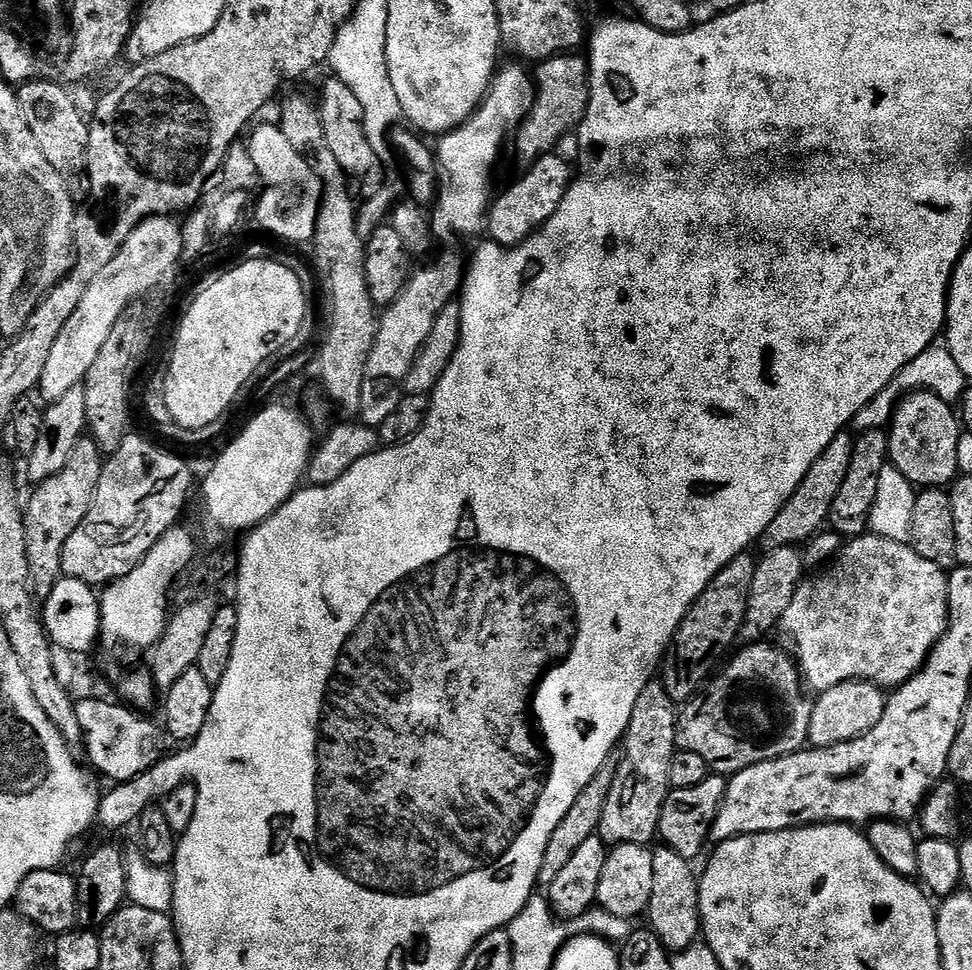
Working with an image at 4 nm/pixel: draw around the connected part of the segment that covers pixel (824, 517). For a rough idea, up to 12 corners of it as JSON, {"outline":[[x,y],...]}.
{"outline":[[855,439],[818,454],[766,536],[803,545],[828,524]]}

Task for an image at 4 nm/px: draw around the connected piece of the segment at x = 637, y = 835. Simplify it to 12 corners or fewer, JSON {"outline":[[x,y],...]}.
{"outline":[[646,685],[598,833],[651,845],[672,788],[678,705]]}

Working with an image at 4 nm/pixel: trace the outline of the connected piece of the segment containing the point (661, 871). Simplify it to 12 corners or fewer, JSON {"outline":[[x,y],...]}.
{"outline":[[657,847],[647,927],[669,953],[701,939],[693,861]]}

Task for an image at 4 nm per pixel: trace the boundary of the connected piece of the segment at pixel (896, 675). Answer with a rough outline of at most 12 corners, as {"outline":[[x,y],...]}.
{"outline":[[849,539],[782,621],[813,693],[895,690],[948,629],[948,576]]}

